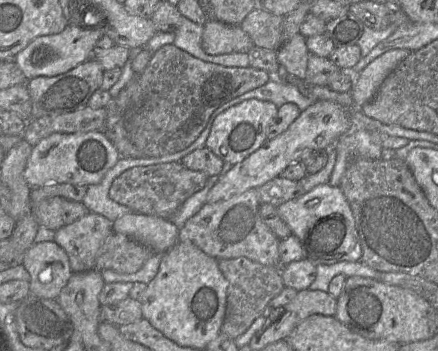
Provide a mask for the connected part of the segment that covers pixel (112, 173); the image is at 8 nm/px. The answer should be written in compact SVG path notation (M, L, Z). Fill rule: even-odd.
M120 158L99 183L87 187L81 203L87 208L88 212L99 214L111 222L123 215L135 213L130 208L116 203L109 197L110 186L114 179L126 170L153 164L155 163L152 163L152 158Z

